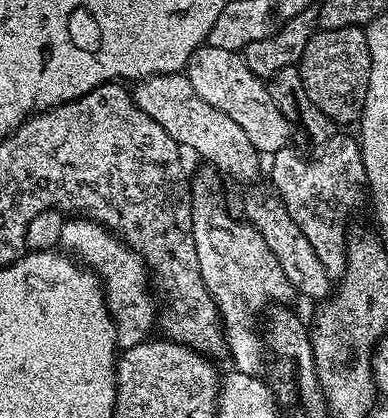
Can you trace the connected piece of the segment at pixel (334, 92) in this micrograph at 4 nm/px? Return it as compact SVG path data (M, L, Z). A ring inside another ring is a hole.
M362 26L318 28L303 47L299 68L307 96L330 123L338 121L338 126L349 127L345 125L360 122L371 75L369 34Z

